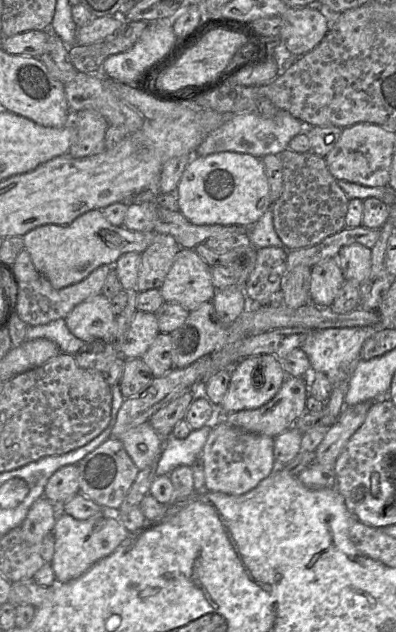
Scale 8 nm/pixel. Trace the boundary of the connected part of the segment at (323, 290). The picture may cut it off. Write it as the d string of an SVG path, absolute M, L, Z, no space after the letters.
M337 257L323 260L312 267L310 302L318 307L330 307L345 281Z

